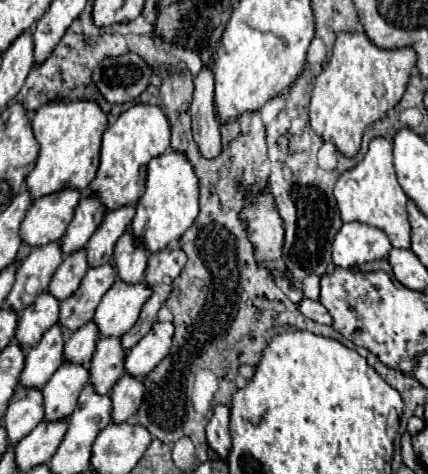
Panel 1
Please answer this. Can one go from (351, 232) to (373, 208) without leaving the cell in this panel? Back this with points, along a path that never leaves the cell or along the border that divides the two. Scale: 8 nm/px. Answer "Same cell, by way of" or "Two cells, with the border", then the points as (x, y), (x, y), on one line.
Two cells, with the border (343, 223), (360, 222), (377, 227), (388, 235), (393, 248)

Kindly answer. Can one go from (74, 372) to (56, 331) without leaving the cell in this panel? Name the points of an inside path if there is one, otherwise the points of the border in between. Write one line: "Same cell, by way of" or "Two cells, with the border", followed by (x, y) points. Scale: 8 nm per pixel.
Two cells, with the border (41, 390), (44, 388), (44, 385), (48, 383), (50, 377), (52, 377), (52, 375), (58, 370), (58, 367), (60, 367), (60, 365), (65, 360)

